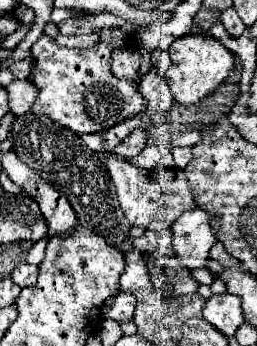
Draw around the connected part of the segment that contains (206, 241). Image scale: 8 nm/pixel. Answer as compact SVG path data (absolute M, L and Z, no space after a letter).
M201 208L189 210L181 214L179 220L171 226L173 232L173 250L179 258L179 264L185 270L205 268L205 260L209 258L211 246L217 242L207 212Z

